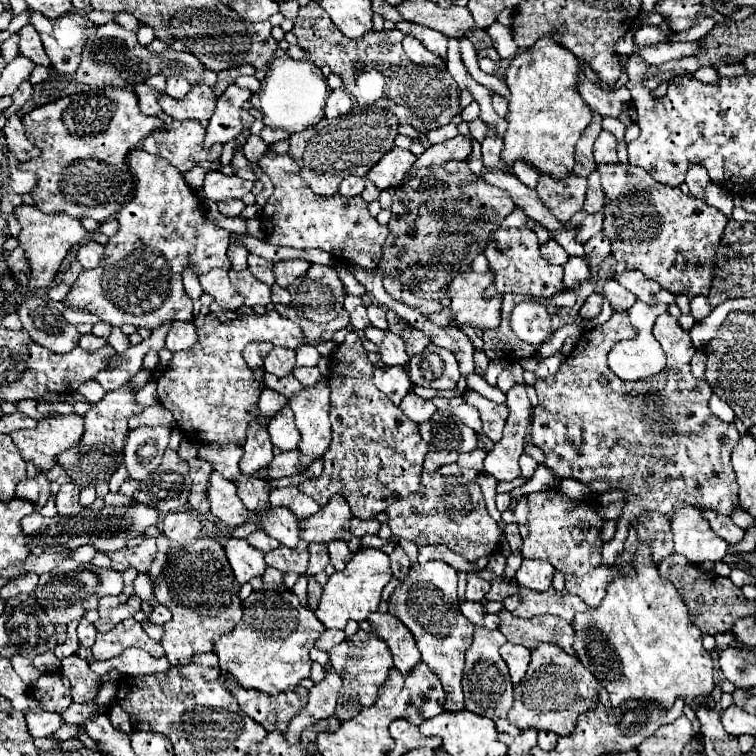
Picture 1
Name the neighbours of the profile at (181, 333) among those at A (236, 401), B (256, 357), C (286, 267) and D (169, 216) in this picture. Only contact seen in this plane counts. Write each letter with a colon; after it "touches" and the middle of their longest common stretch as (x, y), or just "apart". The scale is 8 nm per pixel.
A: touches (195, 343)
B: apart
C: apart
D: touches (181, 320)

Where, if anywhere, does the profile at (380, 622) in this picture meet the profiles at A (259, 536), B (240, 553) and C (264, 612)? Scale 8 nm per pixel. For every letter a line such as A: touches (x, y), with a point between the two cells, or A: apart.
A: apart
B: apart
C: apart

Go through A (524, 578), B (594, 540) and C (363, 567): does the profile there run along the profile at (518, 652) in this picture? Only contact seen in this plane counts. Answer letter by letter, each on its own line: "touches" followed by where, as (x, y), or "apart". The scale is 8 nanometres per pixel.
A: apart
B: apart
C: apart

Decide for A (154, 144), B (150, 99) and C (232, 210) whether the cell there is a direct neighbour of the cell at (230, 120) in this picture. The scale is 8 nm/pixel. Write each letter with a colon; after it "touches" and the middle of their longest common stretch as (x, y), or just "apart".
A: touches (204, 138)
B: apart
C: apart

